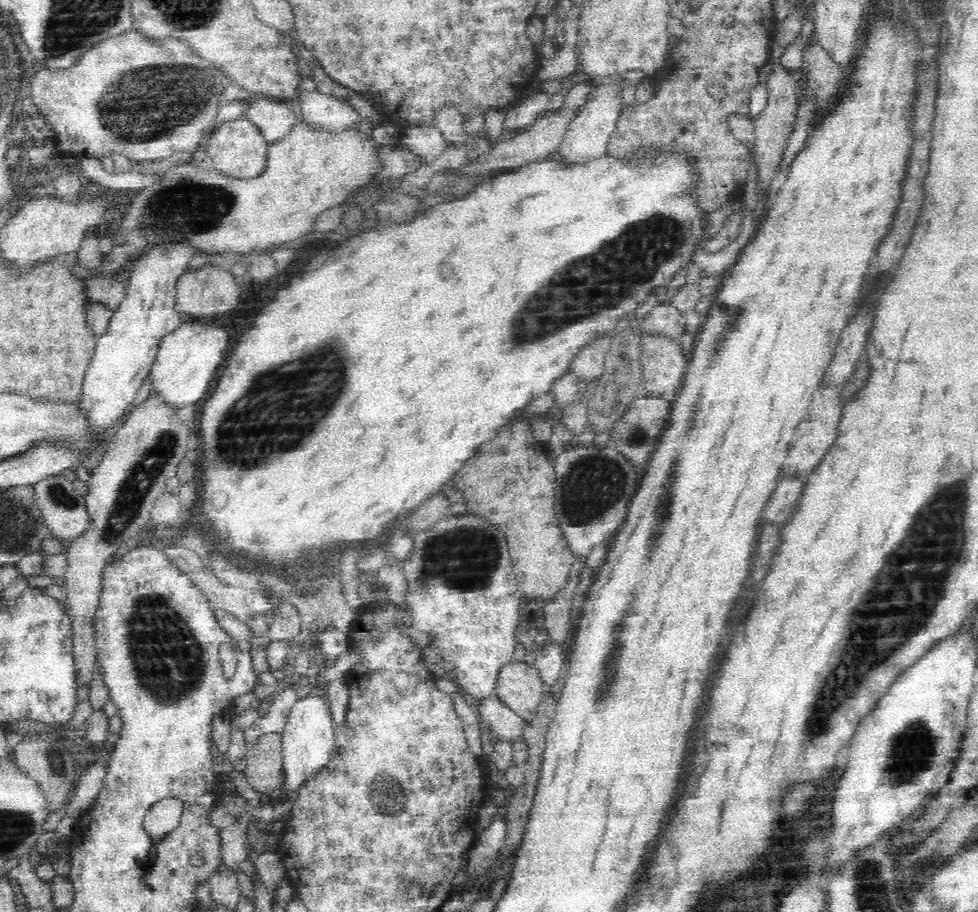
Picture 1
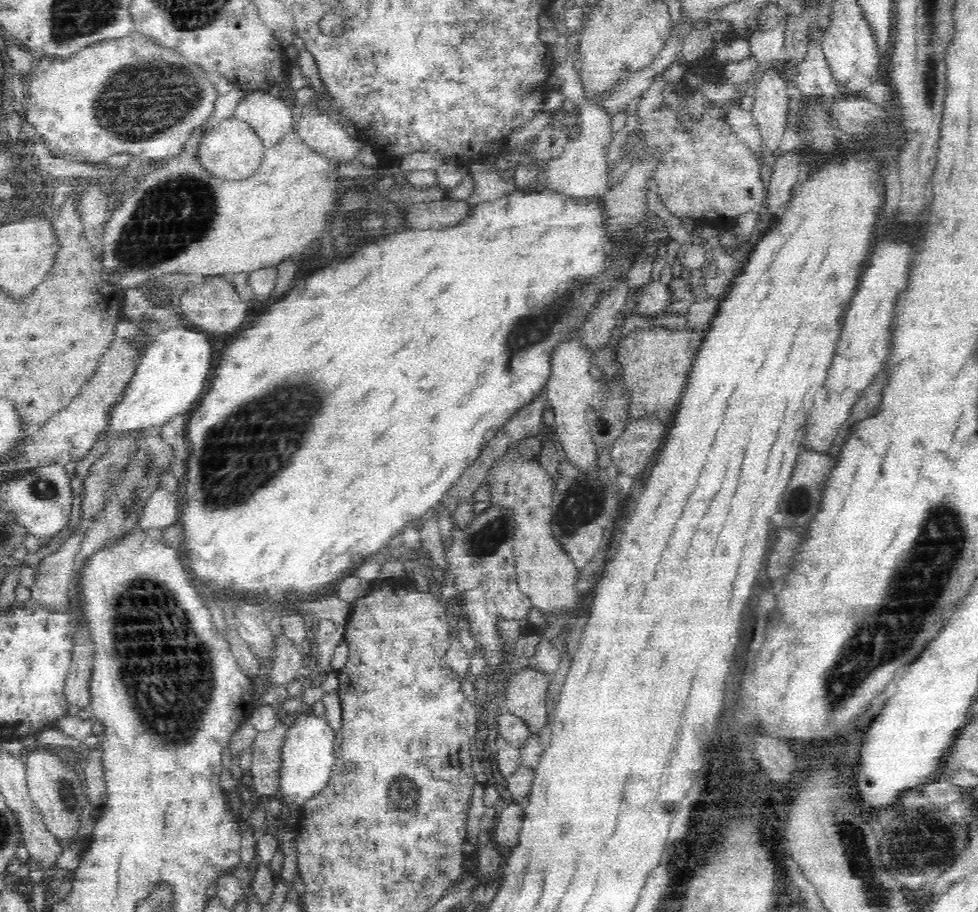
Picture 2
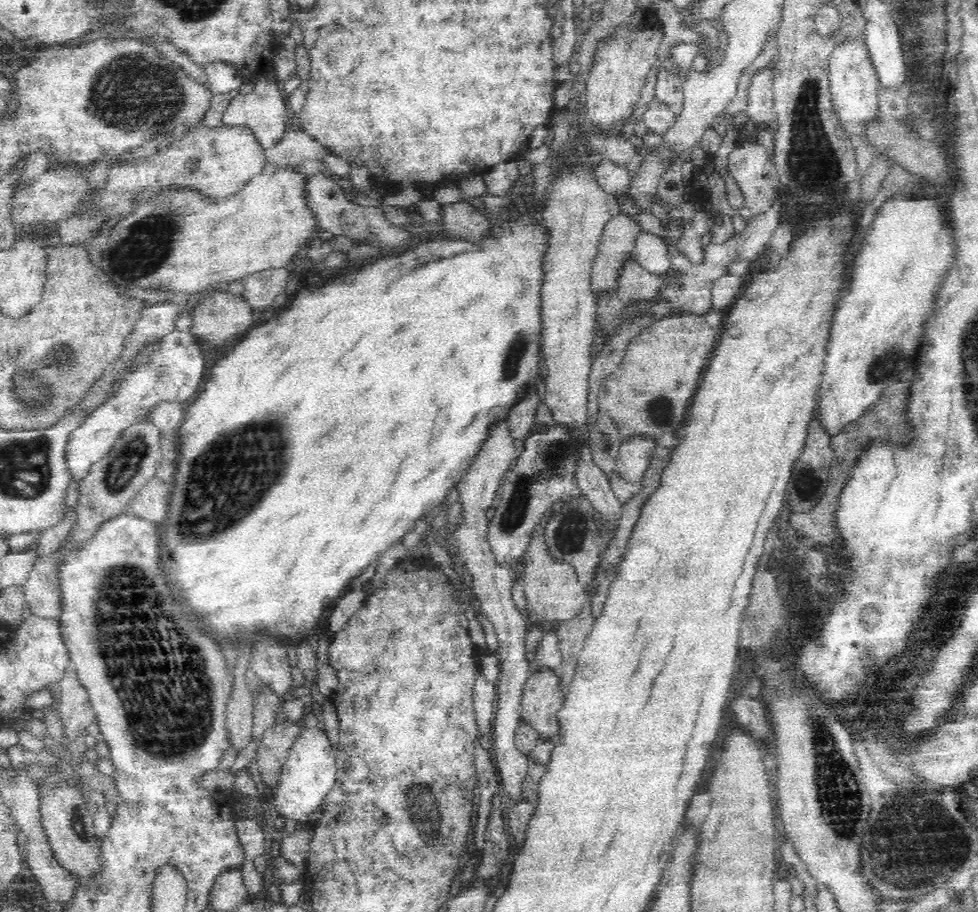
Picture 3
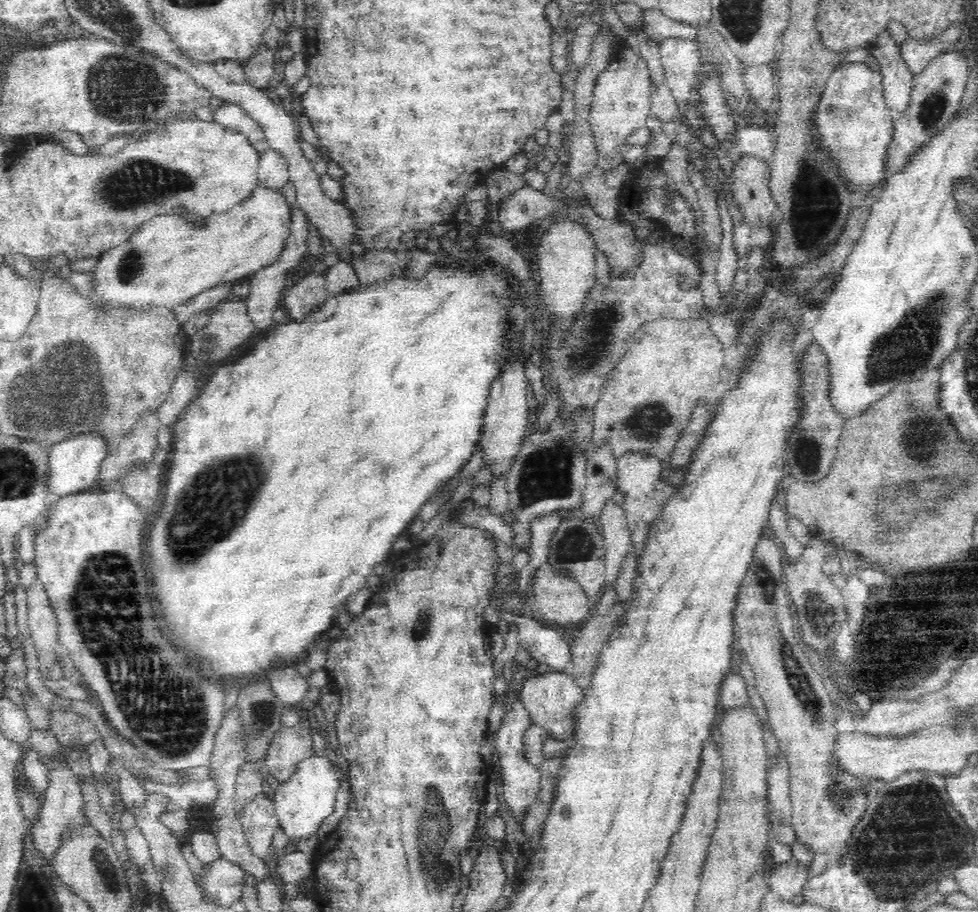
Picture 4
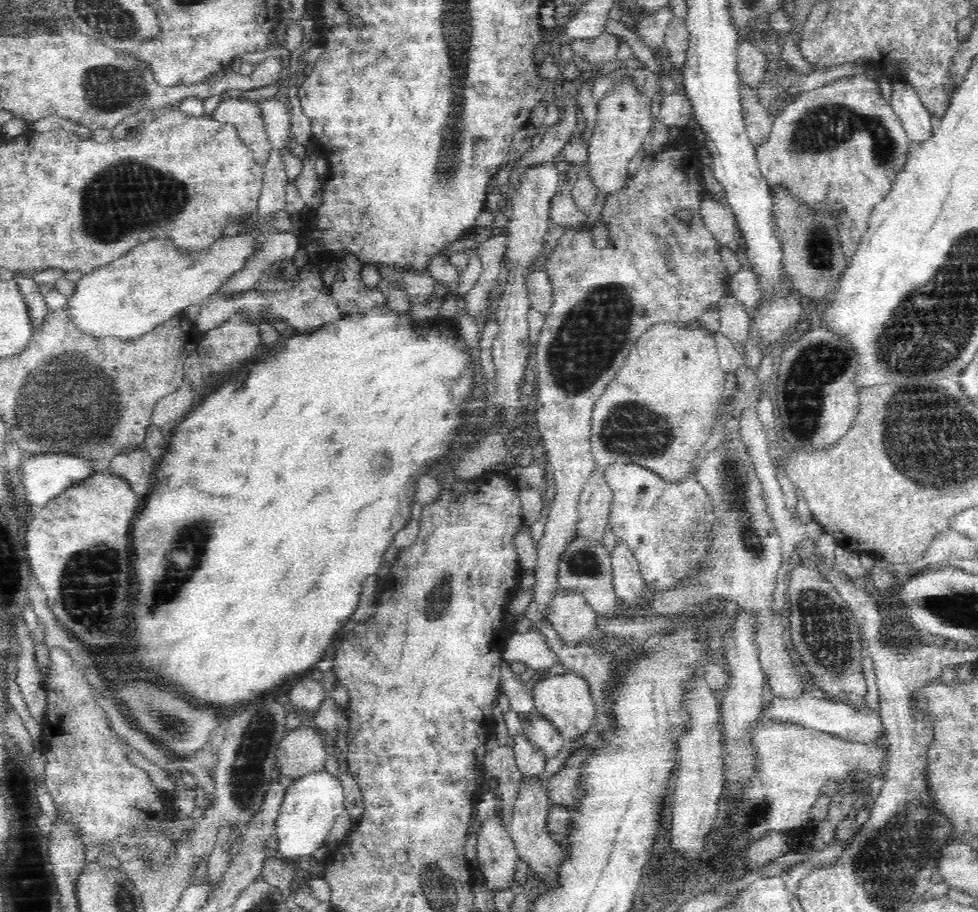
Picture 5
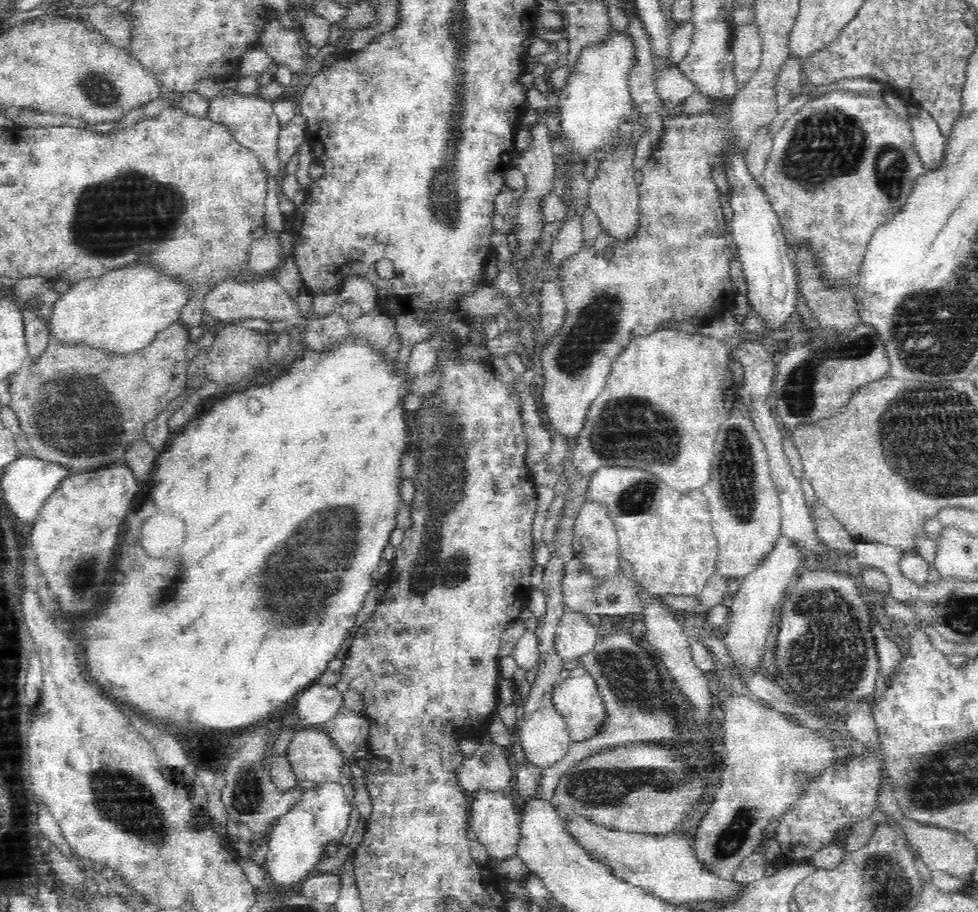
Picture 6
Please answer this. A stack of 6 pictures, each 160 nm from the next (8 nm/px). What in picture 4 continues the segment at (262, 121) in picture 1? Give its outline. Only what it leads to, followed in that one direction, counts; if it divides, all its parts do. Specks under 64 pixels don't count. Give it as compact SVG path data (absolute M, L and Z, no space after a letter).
M222 102L222 104L214 110L214 120L223 124L227 129L240 132L258 151L262 154L270 148L270 143L266 140L264 129L258 121L254 120L242 108L242 106L232 103Z

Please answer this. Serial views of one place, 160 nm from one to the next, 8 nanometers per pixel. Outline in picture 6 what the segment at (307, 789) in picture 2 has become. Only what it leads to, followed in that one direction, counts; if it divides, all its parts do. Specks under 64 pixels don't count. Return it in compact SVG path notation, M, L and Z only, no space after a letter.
M322 781L314 788L304 789L296 804L290 806L288 814L280 816L269 829L269 850L262 865L266 881L271 885L280 885L288 892L296 891L298 882L308 878L310 870L319 864L326 847L340 844L351 810L339 782Z

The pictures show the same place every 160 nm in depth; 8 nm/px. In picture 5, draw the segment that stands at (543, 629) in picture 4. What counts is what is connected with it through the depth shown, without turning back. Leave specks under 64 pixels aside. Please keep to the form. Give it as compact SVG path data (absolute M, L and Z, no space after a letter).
M536 629L507 636L500 647L502 660L520 661L536 672L546 674L557 661L558 655L548 646L546 636Z

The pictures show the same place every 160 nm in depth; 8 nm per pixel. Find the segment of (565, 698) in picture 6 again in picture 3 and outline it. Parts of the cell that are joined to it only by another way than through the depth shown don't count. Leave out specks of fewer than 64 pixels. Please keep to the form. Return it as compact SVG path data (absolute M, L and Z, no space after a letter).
M542 669L530 673L520 700L520 717L542 739L550 739L559 732L556 714L564 704L566 694L560 691L558 673Z

